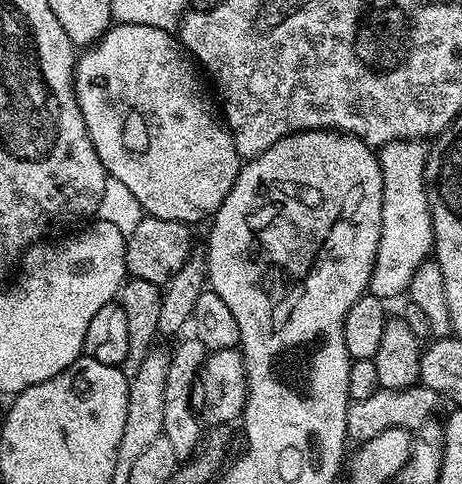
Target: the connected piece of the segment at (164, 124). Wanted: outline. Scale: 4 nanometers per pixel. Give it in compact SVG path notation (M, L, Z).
M125 22L113 24L108 27L107 32L99 40L87 47L76 59L76 99L80 105L82 116L86 120L86 128L90 132L90 140L94 144L94 150L98 152L98 160L102 160L109 178L122 180L122 184L126 184L126 188L130 188L130 192L134 192L134 200L138 200L145 215L189 224L200 222L203 218L205 221L211 219L222 204L222 200L226 200L230 188L234 188L234 180L240 171L242 159L236 150L232 134L218 113L217 103L214 98L214 103L212 103L212 98L208 95L203 80L205 81L197 63L193 61L188 51L180 45L180 39L173 31L150 28L146 24L126 24Z

